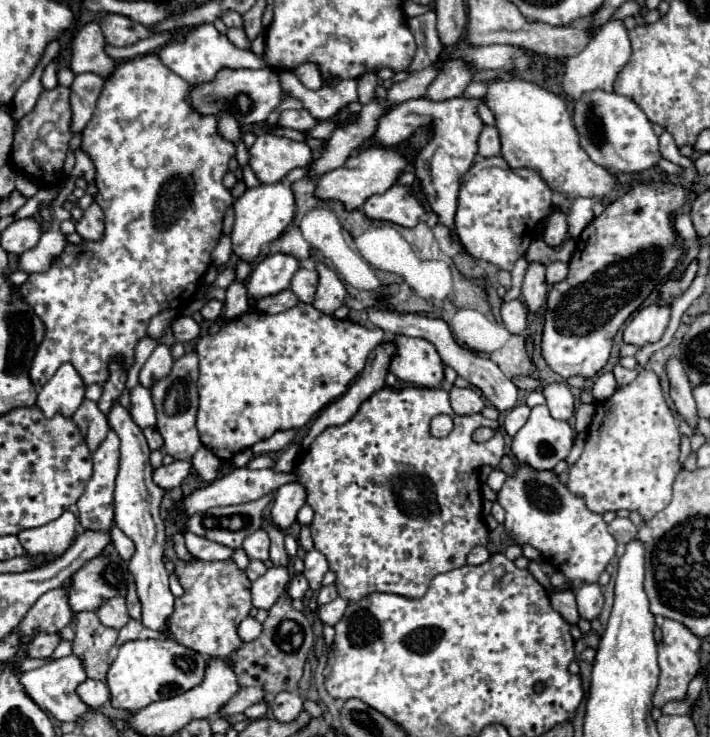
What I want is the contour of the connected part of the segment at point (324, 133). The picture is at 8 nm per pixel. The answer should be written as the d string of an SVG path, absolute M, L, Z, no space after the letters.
M324 121L324 123L316 123L306 135L310 139L328 139L328 135L332 135L334 129L336 129L336 121Z

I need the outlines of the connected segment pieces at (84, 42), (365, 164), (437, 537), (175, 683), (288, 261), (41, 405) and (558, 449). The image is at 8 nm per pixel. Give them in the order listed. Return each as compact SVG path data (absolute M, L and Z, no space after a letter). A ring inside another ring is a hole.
M98 23L84 25L72 43L72 63L70 69L74 75L92 71L102 77L108 77L114 71L114 59L104 53L104 35Z
M368 147L368 149L360 151L358 157L350 157L344 167L324 173L318 179L314 195L322 201L340 201L346 211L360 209L368 197L390 189L396 183L398 175L402 173L404 165L406 165L404 153L400 153L396 149L386 149L386 147Z
M384 387L376 393L372 393L358 409L358 413L346 421L344 425L336 425L336 427L328 427L324 429L308 447L308 451L300 457L300 461L296 463L296 467L292 469L292 475L296 475L296 481L306 489L308 497L306 503L314 509L314 521L310 525L312 529L312 539L314 539L314 549L324 553L330 569L336 573L336 585L338 585L338 593L342 599L346 601L360 601L362 597L366 597L368 593L392 593L392 595L400 595L400 597L408 597L408 599L420 599L430 581L434 579L434 575L438 573L446 573L452 569L458 569L462 565L466 565L466 557L468 553L476 547L476 545L488 545L490 535L488 535L488 527L482 521L482 491L480 491L480 469L484 465L496 467L504 455L504 437L498 431L498 421L490 421L486 417L482 417L480 413L474 415L456 415L450 407L448 401L448 391L444 389L426 389L426 387L404 387L404 389L390 389ZM436 415L450 415L454 421L454 429L448 437L436 439L430 435L430 421ZM480 427L490 427L496 429L496 435L484 443L474 441L474 431Z
M146 639L146 641L126 641L118 649L118 657L110 665L108 671L108 687L110 687L110 701L116 709L124 711L138 711L154 701L170 699L180 693L190 691L192 687L200 685L206 671L206 659L184 647L172 639Z
M274 253L260 261L250 277L246 279L246 289L250 297L268 297L276 295L290 287L292 275L300 269L300 263L292 255Z
M64 363L56 373L54 377L44 385L40 387L40 393L38 393L38 401L36 401L36 407L44 413L44 417L54 417L54 415L62 415L62 417L72 417L72 413L78 409L78 405L84 401L84 383L80 379L80 375L76 373L76 369L70 365L70 363Z
M538 405L532 409L526 425L516 433L512 441L512 451L520 463L526 463L534 469L554 469L554 465L568 457L576 431L566 421L552 419L546 405Z

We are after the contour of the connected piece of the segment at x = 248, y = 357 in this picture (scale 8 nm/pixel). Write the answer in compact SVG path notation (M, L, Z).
M298 303L278 315L262 311L246 311L226 323L216 335L204 335L198 341L200 379L198 379L198 419L196 427L200 441L222 461L230 461L242 449L266 439L276 429L300 429L322 407L338 399L350 381L364 369L370 351L384 341L382 329L368 329L352 321L340 321L330 315L320 315L312 305Z

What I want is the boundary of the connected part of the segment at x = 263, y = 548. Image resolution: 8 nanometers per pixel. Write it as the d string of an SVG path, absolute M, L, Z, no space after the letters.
M264 529L248 535L248 539L244 541L244 551L248 553L250 559L258 559L258 561L268 561L268 549L270 549L270 537Z

